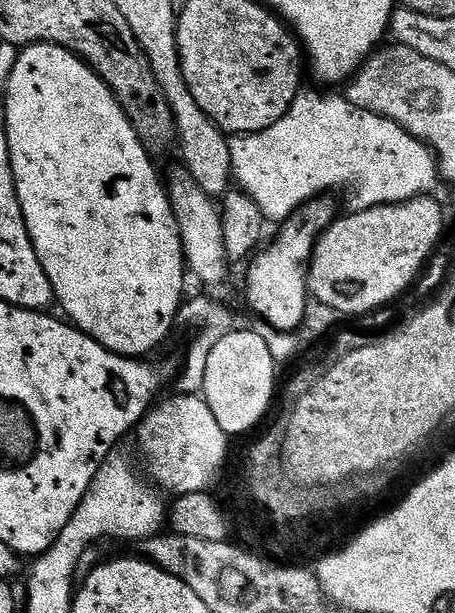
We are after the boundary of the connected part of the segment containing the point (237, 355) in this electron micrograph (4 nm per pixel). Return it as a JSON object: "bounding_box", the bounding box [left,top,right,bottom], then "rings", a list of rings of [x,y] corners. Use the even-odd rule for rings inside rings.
{"bounding_box":[203,330,278,438],"rings":[[[232,330],[227,333],[221,341],[211,350],[210,357],[207,358],[207,370],[203,397],[209,404],[211,411],[215,414],[215,419],[219,426],[235,438],[240,432],[249,432],[265,416],[265,411],[269,408],[269,403],[273,400],[273,383],[277,380],[278,365],[274,363],[267,344],[263,338],[259,338],[251,330],[239,332]]]}

